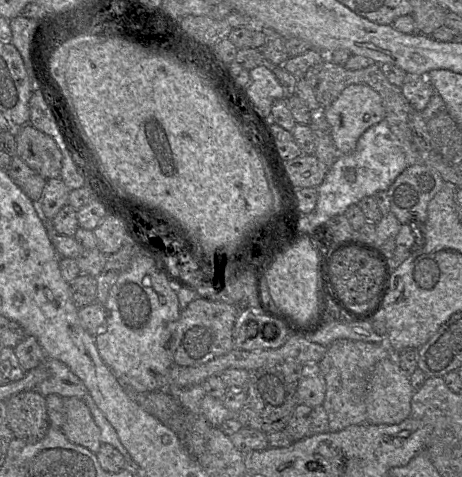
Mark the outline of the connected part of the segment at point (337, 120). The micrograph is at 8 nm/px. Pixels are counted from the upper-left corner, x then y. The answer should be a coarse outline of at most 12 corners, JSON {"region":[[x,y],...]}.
{"region":[[367,84],[347,86],[322,110],[339,154],[385,119]]}

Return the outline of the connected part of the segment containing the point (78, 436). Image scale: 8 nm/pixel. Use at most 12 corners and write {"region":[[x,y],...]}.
{"region":[[64,398],[66,438],[96,454],[100,429],[83,399]]}

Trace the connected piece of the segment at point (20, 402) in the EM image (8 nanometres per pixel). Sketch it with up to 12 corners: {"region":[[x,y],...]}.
{"region":[[35,390],[6,401],[16,438],[37,442],[50,427],[46,397]]}

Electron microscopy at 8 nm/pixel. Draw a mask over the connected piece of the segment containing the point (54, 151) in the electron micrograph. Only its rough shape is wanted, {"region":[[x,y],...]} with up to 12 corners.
{"region":[[31,124],[14,129],[16,155],[44,179],[59,178],[62,154]]}

